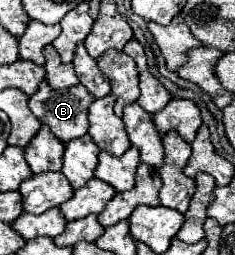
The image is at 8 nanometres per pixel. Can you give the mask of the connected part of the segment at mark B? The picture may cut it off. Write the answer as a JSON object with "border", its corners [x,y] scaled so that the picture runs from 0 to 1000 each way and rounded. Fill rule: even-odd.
{"border":[[[170,322],[162,361],[128,384],[128,431],[255,557],[289,557],[374,518],[374,424],[391,400],[400,376],[349,329],[230,353]]]}

